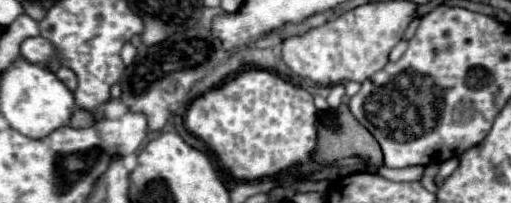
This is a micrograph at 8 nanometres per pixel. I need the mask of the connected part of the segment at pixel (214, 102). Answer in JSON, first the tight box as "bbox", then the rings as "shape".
{"bbox":[186,70,316,180],"shape":[[[244,70],[230,82],[220,88],[212,88],[206,94],[198,96],[186,116],[186,128],[202,138],[218,156],[222,168],[238,180],[260,180],[264,176],[276,176],[304,164],[316,148],[316,106],[312,96],[298,86],[292,86],[288,80],[280,78],[270,70]]]}

